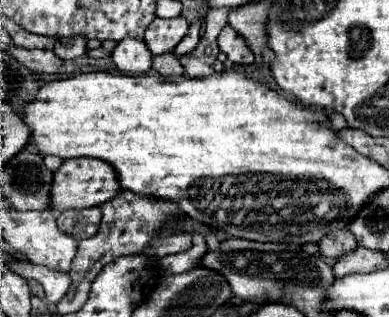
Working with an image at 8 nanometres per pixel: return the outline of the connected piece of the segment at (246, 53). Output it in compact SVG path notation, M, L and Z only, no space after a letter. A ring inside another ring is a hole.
M226 26L220 32L218 46L232 64L244 64L244 66L254 64L254 54L252 54L250 46L246 46L244 38L240 38L240 34L236 34L236 30L232 30L230 26Z

